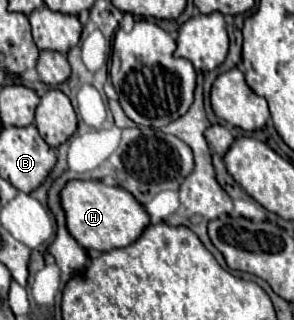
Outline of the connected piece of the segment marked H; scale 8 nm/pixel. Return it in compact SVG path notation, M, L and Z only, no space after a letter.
M70 181L62 191L62 207L66 211L70 235L84 249L100 253L132 245L150 225L146 209L136 201L132 193L122 187L110 187L102 181Z

